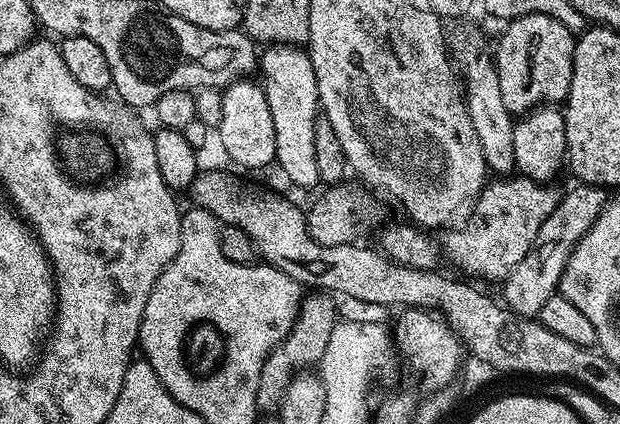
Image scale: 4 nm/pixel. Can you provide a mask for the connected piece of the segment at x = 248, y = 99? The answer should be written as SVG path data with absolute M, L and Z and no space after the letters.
M251 78L239 80L222 89L222 94L221 122L217 135L223 143L224 154L243 168L263 168L266 164L274 165L277 134L273 134L273 114L269 114L269 102L263 93L262 83Z

